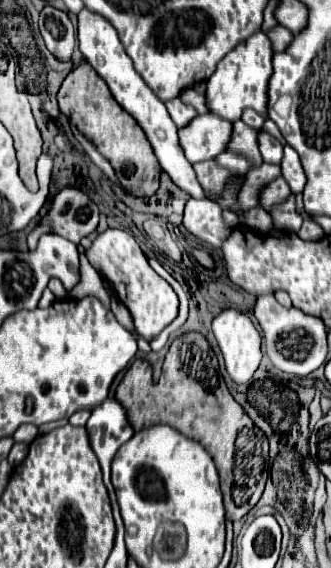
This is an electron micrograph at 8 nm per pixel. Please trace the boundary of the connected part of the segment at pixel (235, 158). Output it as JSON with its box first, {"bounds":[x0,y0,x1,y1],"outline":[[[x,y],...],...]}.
{"bounds":[215,151,251,175],"outline":[[[225,151],[223,155],[217,155],[215,163],[219,163],[221,167],[225,167],[225,169],[229,169],[233,173],[239,173],[239,175],[245,175],[249,171],[249,167],[251,167],[251,163],[245,157],[229,153],[229,151]]]}

